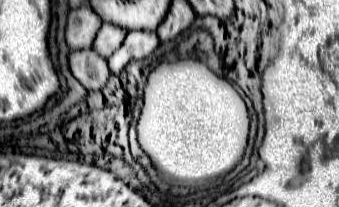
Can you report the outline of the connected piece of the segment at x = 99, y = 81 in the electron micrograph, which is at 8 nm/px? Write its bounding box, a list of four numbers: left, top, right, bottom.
[69,48,113,90]

